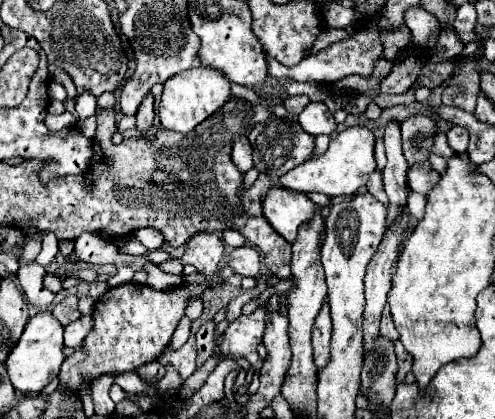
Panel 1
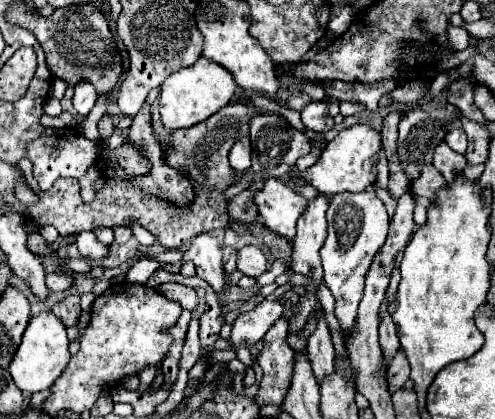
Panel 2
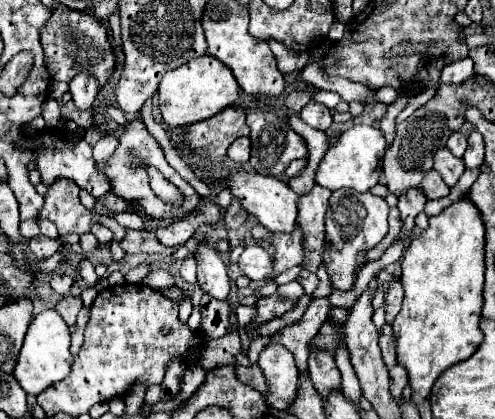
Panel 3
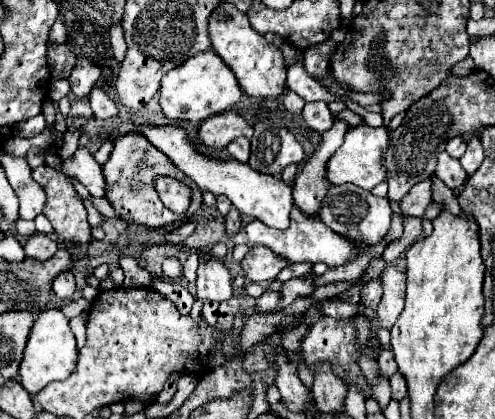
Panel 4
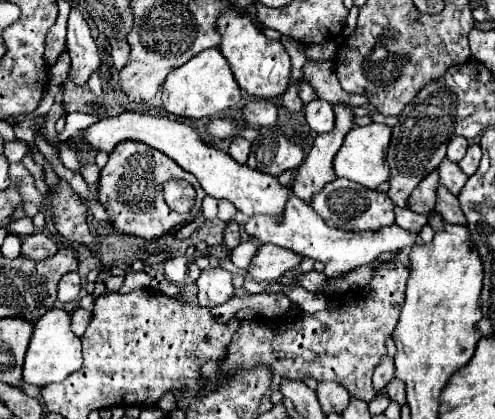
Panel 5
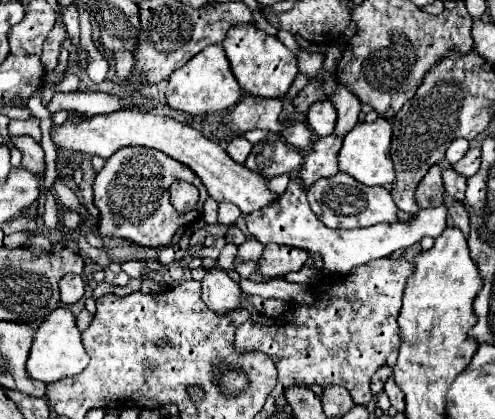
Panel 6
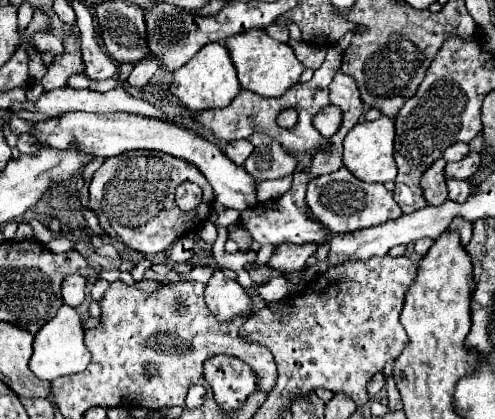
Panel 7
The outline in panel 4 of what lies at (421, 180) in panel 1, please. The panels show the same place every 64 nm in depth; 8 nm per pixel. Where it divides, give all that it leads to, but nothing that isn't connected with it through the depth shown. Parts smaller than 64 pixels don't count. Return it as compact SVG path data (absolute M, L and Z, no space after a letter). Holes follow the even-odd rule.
M434 176L432 180L434 180L434 186L432 186L432 200L442 206L442 212L450 212L450 214L458 216L458 214L460 214L460 206L458 206L456 196L452 194L452 190L450 190L444 182L440 182L436 176Z

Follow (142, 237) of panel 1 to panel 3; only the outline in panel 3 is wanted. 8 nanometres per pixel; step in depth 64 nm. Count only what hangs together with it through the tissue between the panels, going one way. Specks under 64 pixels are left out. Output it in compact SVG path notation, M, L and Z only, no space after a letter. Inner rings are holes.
M120 212L111 216L120 226L126 226L126 228L134 228L134 230L142 230L144 222L134 214L134 212Z

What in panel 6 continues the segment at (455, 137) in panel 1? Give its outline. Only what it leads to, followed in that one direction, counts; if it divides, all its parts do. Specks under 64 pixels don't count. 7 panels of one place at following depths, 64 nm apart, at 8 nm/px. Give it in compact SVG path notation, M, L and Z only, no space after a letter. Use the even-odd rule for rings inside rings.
M458 138L458 140L454 140L452 144L450 144L450 148L446 150L446 162L458 162L466 152L468 152L468 140L464 140L464 138Z

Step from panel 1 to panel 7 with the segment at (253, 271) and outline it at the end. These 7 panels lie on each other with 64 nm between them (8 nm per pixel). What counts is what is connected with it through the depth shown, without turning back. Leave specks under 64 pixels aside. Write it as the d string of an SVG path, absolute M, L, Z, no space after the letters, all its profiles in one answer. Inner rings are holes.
M278 244L268 266L278 272L290 272L290 270L302 270L306 266L306 260L316 252L316 244Z

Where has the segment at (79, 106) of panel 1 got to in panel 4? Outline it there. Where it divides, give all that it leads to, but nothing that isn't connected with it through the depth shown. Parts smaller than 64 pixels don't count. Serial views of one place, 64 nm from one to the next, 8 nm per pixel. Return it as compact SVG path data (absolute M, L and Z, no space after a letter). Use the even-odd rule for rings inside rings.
M76 56L76 64L70 72L70 88L72 92L82 98L86 94L90 94L92 86L96 84L96 80L100 78L102 68L98 66L98 62L94 58L84 58L84 56Z

